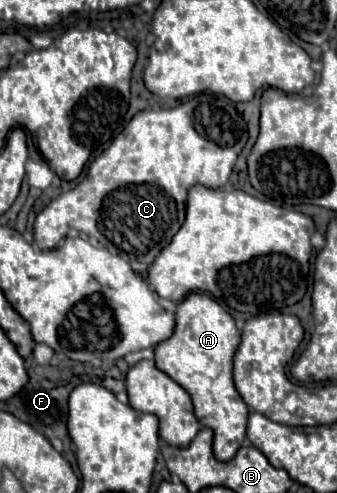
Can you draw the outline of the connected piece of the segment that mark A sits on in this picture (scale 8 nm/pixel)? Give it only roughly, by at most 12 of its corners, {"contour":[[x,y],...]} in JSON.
{"contour":[[211,296],[177,306],[155,364],[231,460],[249,408],[233,384],[235,320]]}

